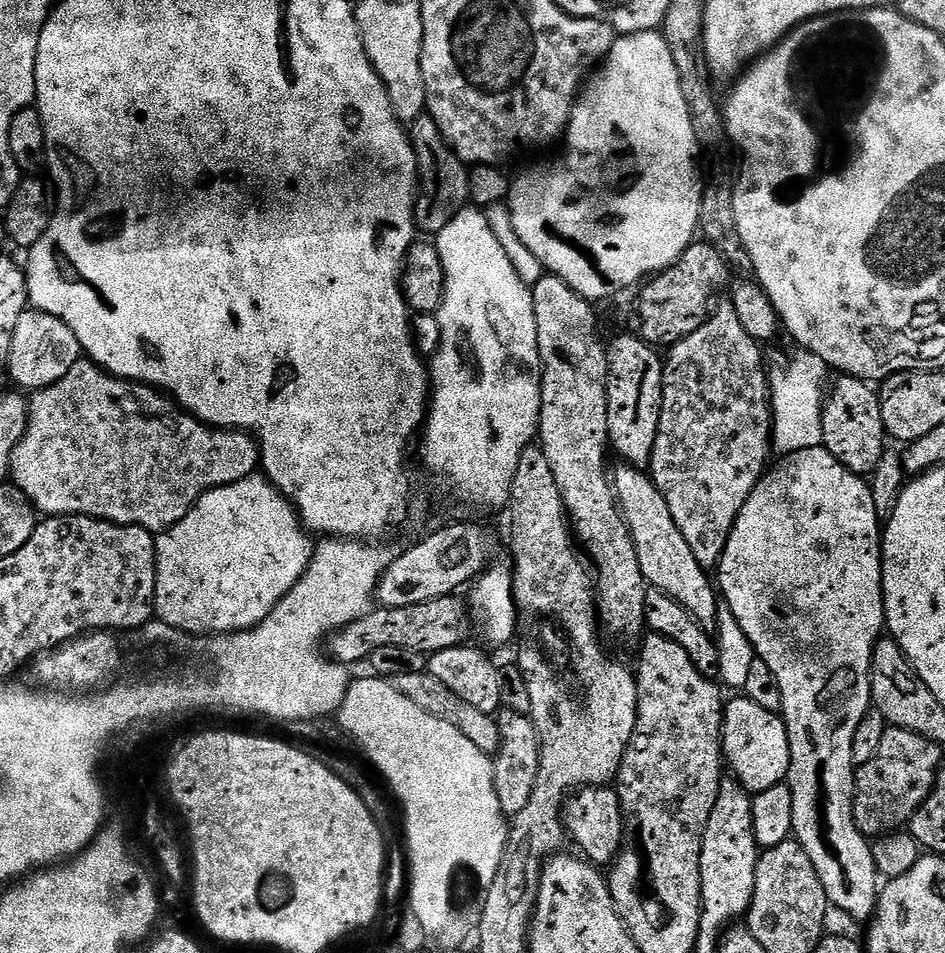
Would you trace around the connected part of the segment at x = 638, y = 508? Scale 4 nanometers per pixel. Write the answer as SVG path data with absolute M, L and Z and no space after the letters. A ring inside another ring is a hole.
M620 466L620 469L613 471L611 473L610 479L612 481L612 491L616 494L616 504L620 508L620 513L622 514L622 518L626 522L626 526L630 530L630 538L634 538L634 550L638 553L638 566L642 566L642 574L644 575L645 585L649 589L661 592L662 594L666 594L670 598L674 598L679 604L686 609L693 618L696 619L703 626L707 632L715 633L718 628L718 619L716 620L716 615L719 614L720 608L722 612L722 604L718 599L717 589L714 587L714 580L712 580L709 573L705 568L701 566L698 562L698 558L694 558L694 550L690 550L690 545L686 543L686 538L682 538L682 530L678 530L678 522L674 522L674 518L670 518L670 506L666 506L666 498L662 498L662 494L656 489L655 482L652 481L651 475L647 471L638 469L638 468L629 468L627 466Z

